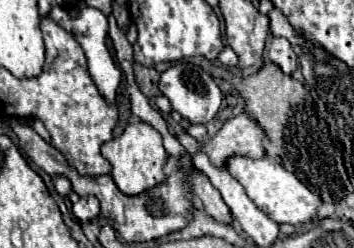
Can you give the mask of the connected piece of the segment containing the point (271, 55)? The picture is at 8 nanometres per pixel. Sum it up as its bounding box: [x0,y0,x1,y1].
[267,37,297,74]

